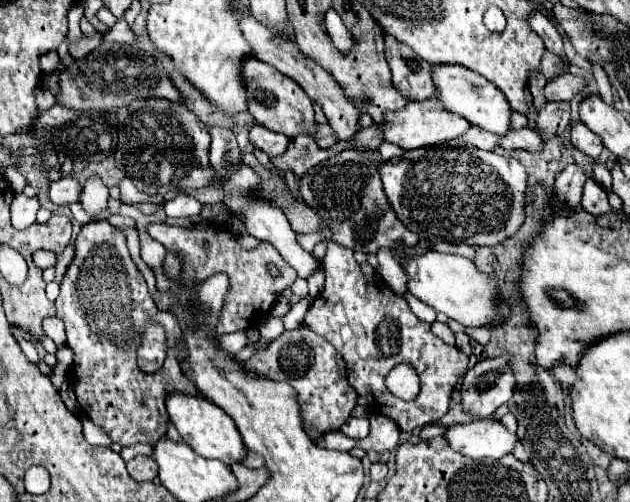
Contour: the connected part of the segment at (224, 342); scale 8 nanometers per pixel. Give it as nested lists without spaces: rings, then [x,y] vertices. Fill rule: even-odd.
[[[236,331],[232,335],[220,335],[218,337],[218,347],[222,351],[226,351],[228,355],[236,355],[240,349],[244,349],[248,343],[246,339],[246,331]]]

